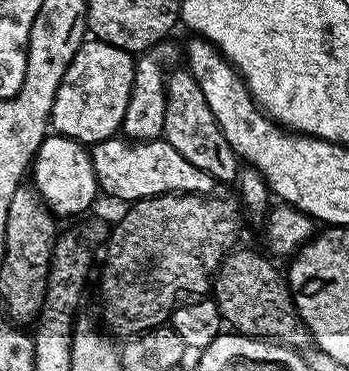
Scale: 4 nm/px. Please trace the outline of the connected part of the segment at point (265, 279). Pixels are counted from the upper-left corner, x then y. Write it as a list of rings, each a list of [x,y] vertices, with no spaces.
[[[241,249],[225,255],[213,279],[211,294],[222,319],[228,325],[230,322],[236,333],[245,334],[248,338],[272,340],[290,348],[308,347],[311,342],[309,328],[297,312],[282,271],[280,274],[264,253],[261,255],[253,250]]]

